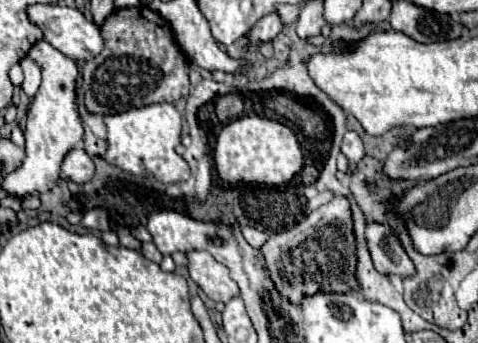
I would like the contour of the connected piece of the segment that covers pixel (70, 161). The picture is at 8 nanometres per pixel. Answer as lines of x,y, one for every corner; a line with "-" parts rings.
82,147
72,149
64,157
62,177
66,177
66,179
74,181
76,185
80,185
80,183
88,183
88,179
92,179
92,175
94,175
94,163

